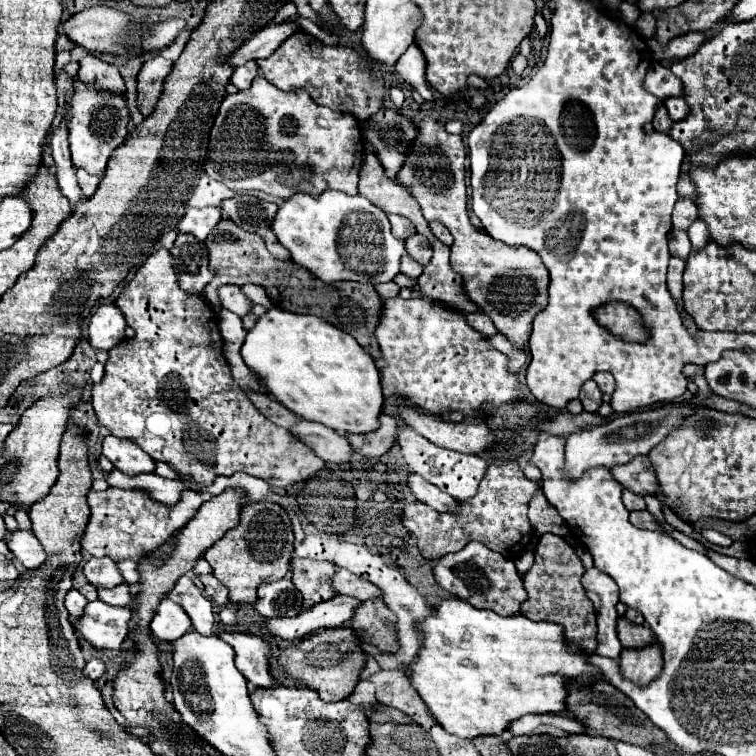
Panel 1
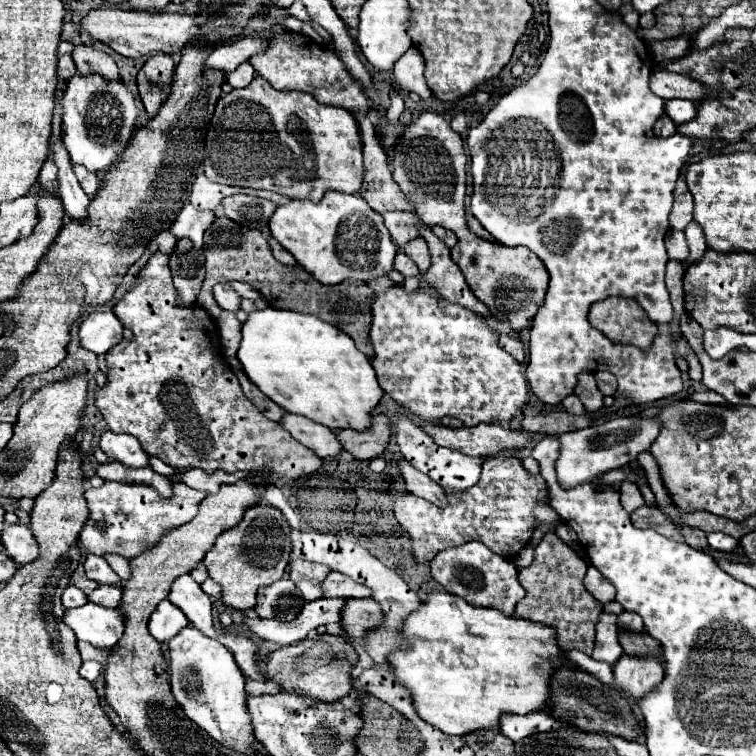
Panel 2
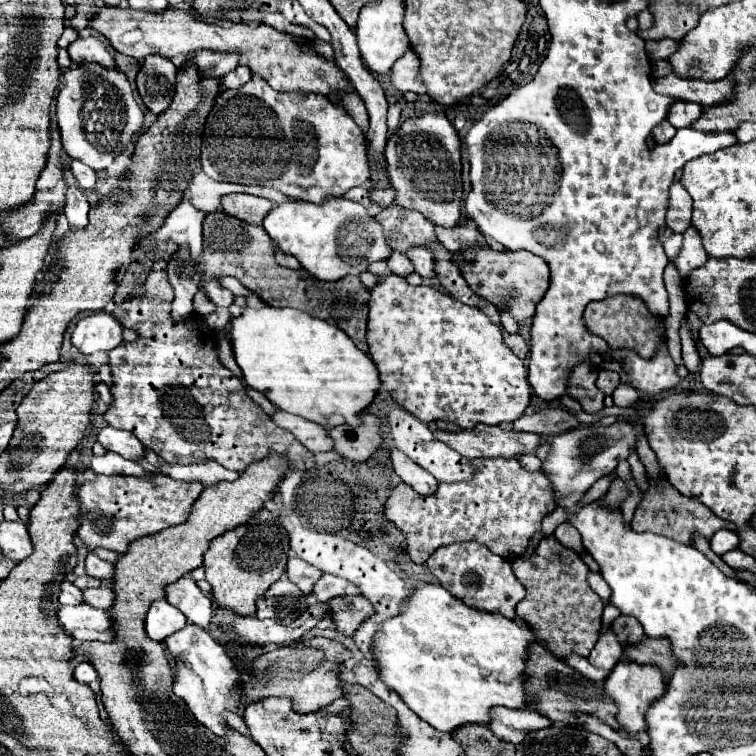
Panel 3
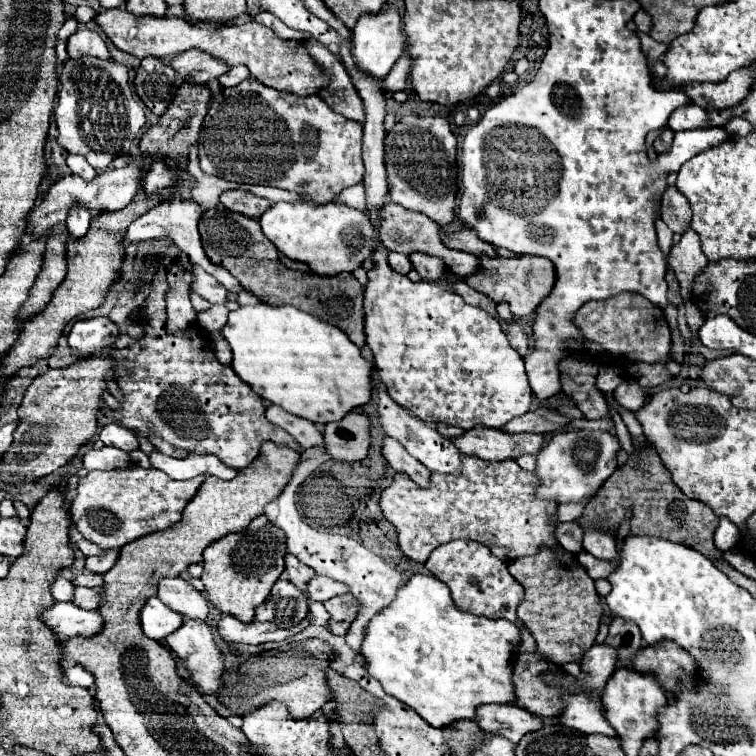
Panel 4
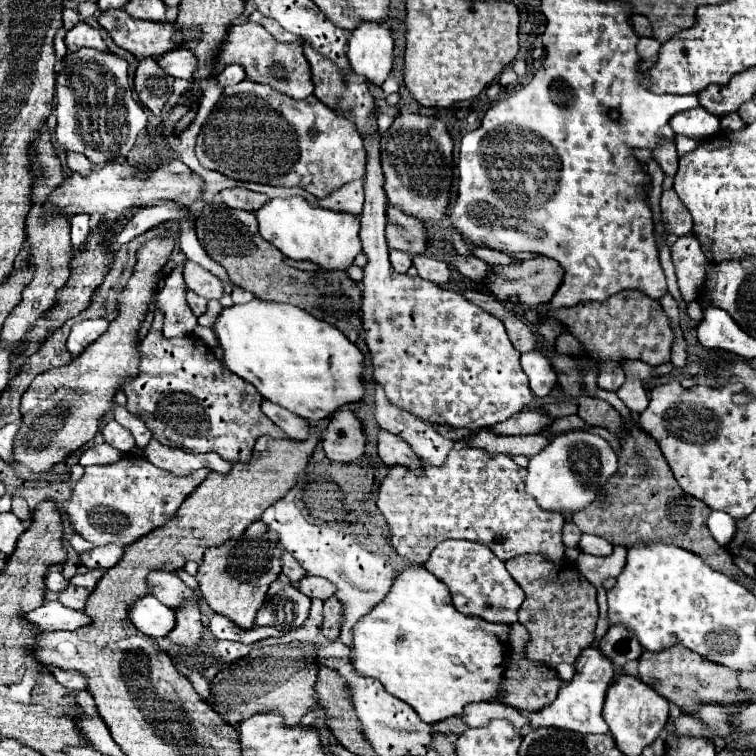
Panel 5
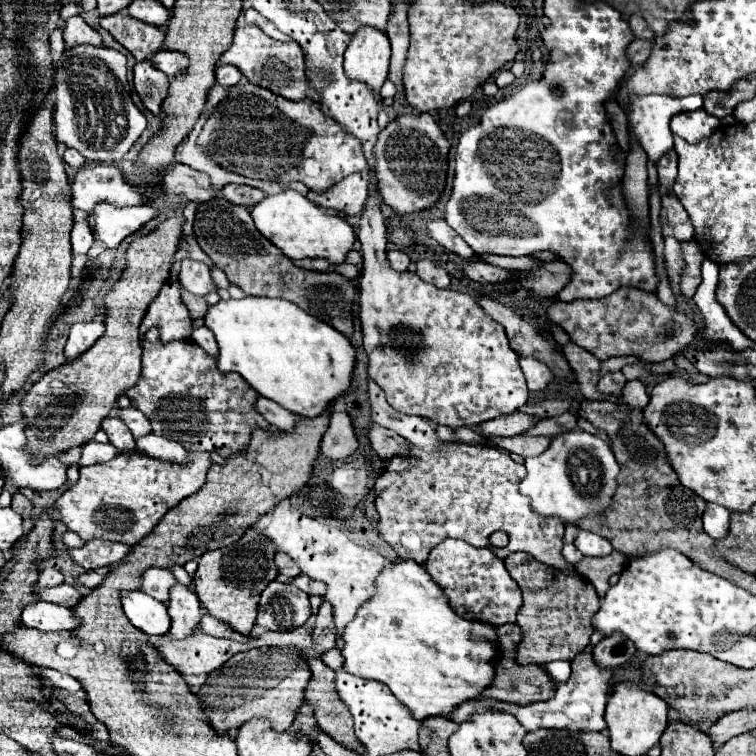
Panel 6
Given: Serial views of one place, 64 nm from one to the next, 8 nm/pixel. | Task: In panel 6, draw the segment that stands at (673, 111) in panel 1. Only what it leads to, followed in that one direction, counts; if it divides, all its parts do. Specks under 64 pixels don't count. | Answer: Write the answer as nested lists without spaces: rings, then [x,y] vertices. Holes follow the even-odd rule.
[[[694,110],[694,112],[682,112],[676,114],[670,122],[670,130],[672,134],[684,138],[686,142],[700,142],[702,138],[708,138],[714,128],[718,128],[720,120],[706,114],[706,110]]]

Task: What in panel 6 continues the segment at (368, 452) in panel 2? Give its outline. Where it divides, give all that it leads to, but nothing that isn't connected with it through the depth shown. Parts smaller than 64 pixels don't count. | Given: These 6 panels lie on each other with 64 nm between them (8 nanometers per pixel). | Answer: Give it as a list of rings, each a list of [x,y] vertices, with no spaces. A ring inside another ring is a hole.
[[[332,412],[330,426],[322,438],[320,450],[332,460],[346,460],[358,448],[358,438],[354,434],[352,420],[348,412]]]

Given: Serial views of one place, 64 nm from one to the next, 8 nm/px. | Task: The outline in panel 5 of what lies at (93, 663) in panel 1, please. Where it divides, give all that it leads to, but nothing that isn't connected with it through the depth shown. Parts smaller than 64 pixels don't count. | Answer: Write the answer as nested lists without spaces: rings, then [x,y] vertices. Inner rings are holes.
[[[54,668],[52,672],[54,672],[56,680],[70,690],[86,690],[86,686],[88,686],[86,676],[80,672],[66,672],[66,670],[58,670],[58,668]]]

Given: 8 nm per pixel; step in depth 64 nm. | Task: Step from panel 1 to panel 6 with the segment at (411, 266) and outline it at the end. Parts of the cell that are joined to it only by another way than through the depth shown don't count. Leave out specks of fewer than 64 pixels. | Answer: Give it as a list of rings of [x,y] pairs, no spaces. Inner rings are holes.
[[[390,250],[388,252],[388,260],[390,260],[390,266],[394,270],[398,270],[398,272],[404,272],[408,268],[408,264],[410,264],[410,258],[400,250]]]

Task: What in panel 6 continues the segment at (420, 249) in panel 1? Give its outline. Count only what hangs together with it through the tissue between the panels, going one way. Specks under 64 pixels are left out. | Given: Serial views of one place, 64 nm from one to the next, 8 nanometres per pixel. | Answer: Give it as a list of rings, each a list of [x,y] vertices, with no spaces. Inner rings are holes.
[[[422,258],[422,260],[416,262],[416,266],[418,266],[416,274],[418,274],[422,280],[426,280],[426,282],[438,286],[438,288],[448,288],[450,276],[448,276],[448,272],[444,270],[442,264],[436,264],[436,262],[428,260],[428,258]]]

